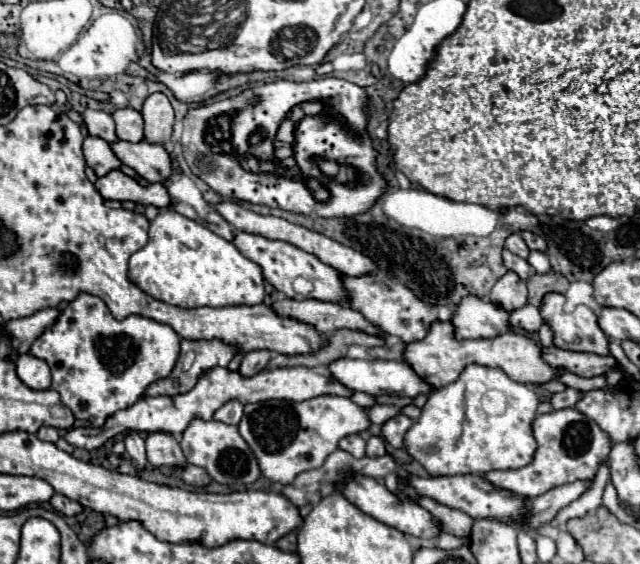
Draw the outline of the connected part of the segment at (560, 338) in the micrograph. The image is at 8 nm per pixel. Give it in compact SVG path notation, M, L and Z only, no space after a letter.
M550 291L544 295L542 305L540 305L542 321L554 333L554 345L560 349L568 349L568 351L586 351L586 353L596 353L596 355L608 355L608 337L598 327L598 315L594 313L594 309L590 309L586 305L578 305L574 311L568 313L568 311L564 311L564 303L566 303L564 295Z

